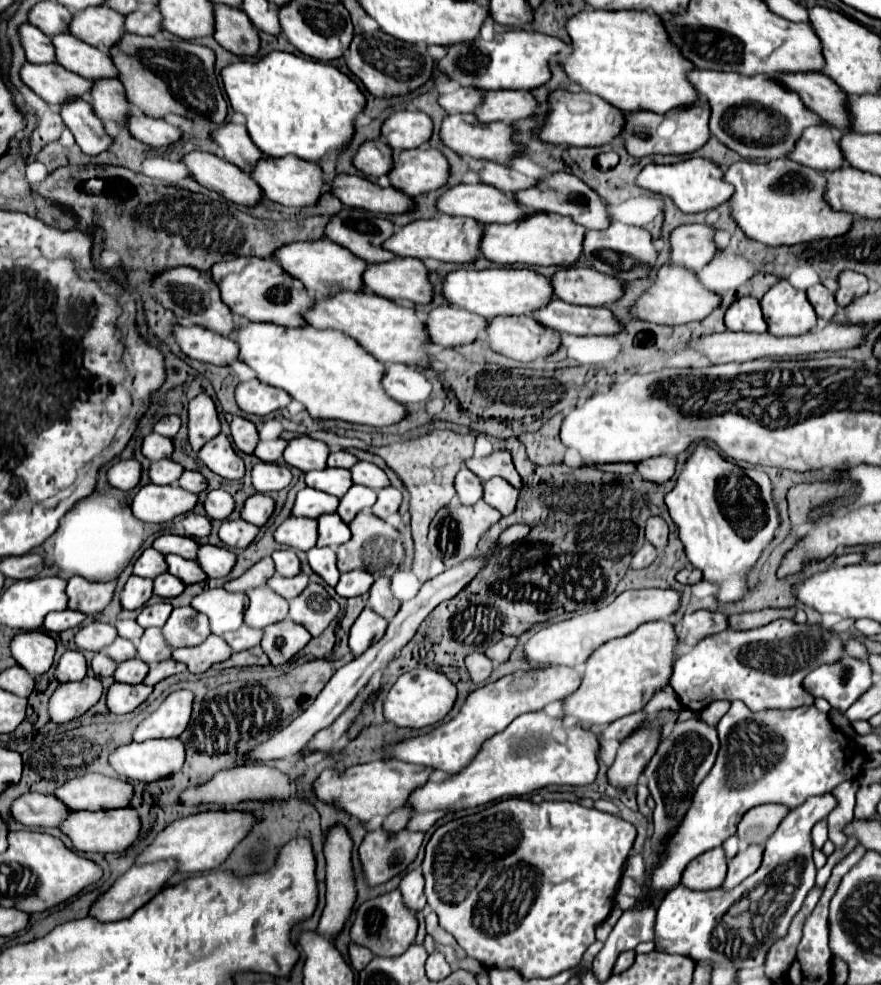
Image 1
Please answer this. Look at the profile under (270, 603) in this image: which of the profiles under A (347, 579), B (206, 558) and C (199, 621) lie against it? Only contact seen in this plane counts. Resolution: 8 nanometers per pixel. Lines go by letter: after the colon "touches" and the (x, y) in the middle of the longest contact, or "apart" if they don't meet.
A: apart
B: apart
C: apart

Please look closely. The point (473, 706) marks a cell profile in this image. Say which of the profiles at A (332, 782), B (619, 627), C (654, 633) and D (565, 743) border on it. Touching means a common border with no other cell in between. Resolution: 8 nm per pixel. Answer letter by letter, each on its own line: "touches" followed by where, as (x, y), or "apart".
A: touches (411, 763)
B: touches (555, 665)
C: touches (578, 686)
D: touches (494, 735)

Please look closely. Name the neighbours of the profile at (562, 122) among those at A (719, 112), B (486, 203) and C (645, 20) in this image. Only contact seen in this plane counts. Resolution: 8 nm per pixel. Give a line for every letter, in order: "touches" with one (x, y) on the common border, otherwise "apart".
A: apart
B: apart
C: touches (603, 99)

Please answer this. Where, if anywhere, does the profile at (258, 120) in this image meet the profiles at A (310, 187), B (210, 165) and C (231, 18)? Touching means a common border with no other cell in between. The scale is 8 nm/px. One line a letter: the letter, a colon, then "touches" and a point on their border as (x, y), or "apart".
A: touches (294, 155)
B: apart
C: touches (248, 57)

